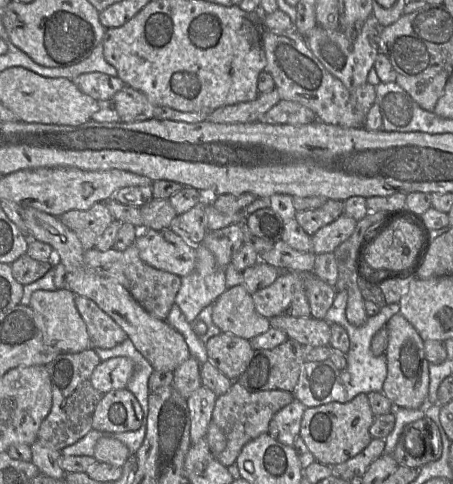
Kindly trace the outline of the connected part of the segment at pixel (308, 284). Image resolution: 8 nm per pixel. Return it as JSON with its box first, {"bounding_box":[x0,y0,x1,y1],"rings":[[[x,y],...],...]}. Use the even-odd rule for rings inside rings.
{"bounding_box":[300,272,337,320],"rings":[[[312,272],[300,273],[304,281],[304,288],[310,304],[312,317],[325,320],[326,313],[332,306],[337,294],[336,289]]]}

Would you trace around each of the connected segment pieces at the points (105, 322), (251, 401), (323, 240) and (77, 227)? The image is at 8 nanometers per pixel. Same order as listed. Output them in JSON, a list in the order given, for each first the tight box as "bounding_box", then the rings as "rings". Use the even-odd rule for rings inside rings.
[{"bounding_box":[75,294,128,349],"rings":[[[75,294],[76,308],[86,324],[90,348],[110,349],[128,336],[125,331],[91,299]]]},{"bounding_box":[211,381,294,467],"rings":[[[233,381],[229,390],[216,398],[212,411],[211,421],[222,430],[227,440],[225,449],[216,459],[225,467],[236,463],[244,445],[258,436],[268,433],[272,417],[294,399],[292,392],[284,390],[250,392],[237,381]]]},{"bounding_box":[313,215,357,253],"rings":[[[340,215],[332,223],[320,228],[313,236],[313,253],[333,253],[333,251],[353,233],[357,222],[354,218]]]},{"bounding_box":[58,202,114,251],"rings":[[[98,202],[88,210],[70,210],[58,218],[76,234],[84,251],[95,247],[99,237],[114,220],[106,202]]]}]

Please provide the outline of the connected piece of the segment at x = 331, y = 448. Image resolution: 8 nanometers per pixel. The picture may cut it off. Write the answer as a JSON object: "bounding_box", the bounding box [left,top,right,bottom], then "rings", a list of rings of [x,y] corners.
{"bounding_box":[299,394,375,465],"rings":[[[358,394],[347,403],[330,402],[304,411],[299,436],[315,460],[325,465],[341,464],[363,451],[370,443],[370,426],[375,416],[367,394]]]}

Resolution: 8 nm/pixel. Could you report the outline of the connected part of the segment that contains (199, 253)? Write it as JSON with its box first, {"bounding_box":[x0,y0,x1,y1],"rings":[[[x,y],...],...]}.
{"bounding_box":[175,243,227,323],"rings":[[[203,243],[194,246],[196,266],[192,273],[181,278],[181,287],[175,297],[186,320],[191,323],[206,306],[227,290],[225,268],[220,267],[214,255]]]}

